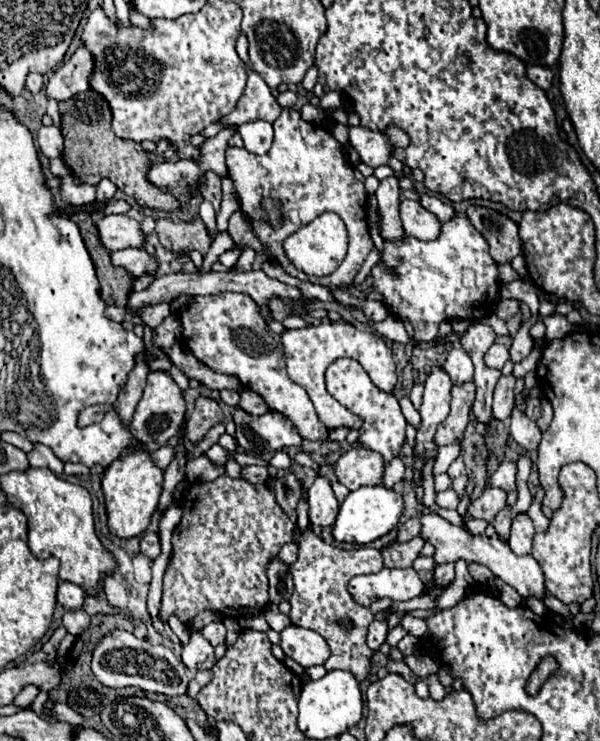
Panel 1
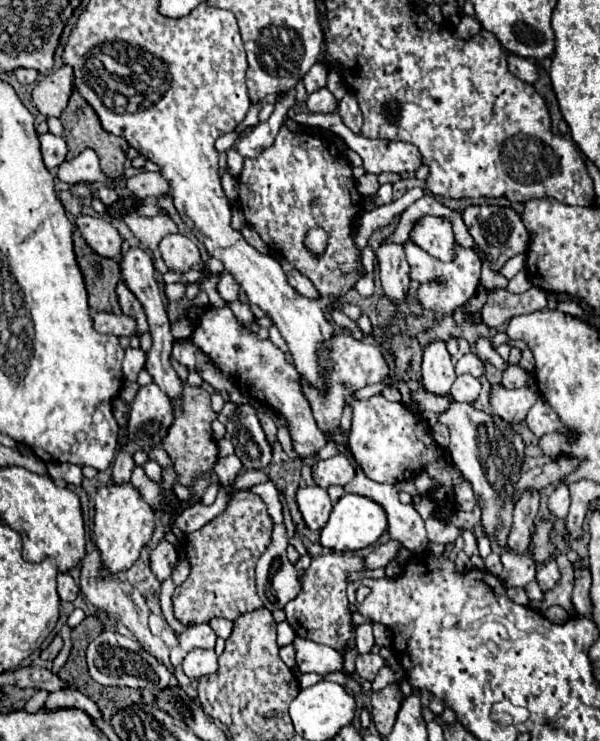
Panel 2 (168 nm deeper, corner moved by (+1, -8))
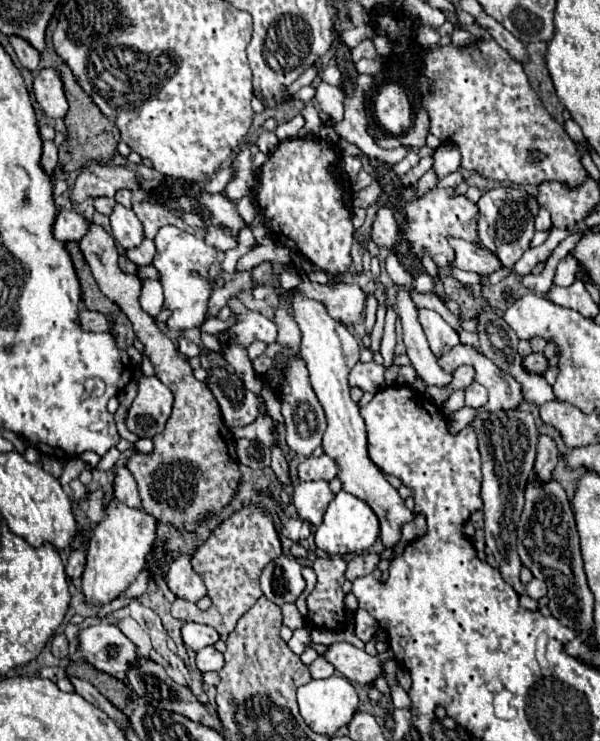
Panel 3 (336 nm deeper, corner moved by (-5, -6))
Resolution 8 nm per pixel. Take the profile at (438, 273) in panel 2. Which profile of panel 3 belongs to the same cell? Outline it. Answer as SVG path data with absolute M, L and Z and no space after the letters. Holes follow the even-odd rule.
M388 254L384 264L386 264L386 272L392 278L392 282L412 282L412 276L402 268L396 254Z

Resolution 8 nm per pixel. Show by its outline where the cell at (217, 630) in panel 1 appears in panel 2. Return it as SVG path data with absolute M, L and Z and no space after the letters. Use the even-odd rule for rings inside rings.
M198 624L180 634L180 646L190 652L192 648L214 648L216 634L208 624Z

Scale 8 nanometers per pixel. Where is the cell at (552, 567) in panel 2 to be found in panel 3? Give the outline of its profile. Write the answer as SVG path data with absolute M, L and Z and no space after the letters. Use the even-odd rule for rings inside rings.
M532 580L532 582L526 586L526 594L528 594L530 598L534 598L534 600L544 598L544 596L546 596L546 586L544 586L544 582Z

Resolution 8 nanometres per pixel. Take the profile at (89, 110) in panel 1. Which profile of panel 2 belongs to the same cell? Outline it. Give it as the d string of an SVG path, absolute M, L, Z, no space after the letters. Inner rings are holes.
M74 90L74 94L70 96L70 102L68 106L64 108L64 112L60 114L60 122L64 126L64 132L62 132L62 138L66 140L68 144L68 160L74 160L84 148L92 148L98 158L100 158L100 168L102 172L108 176L108 178L120 178L124 174L124 164L128 160L128 142L124 138L118 138L118 136L112 136L108 134L100 120L98 120L98 114L94 112L94 108Z

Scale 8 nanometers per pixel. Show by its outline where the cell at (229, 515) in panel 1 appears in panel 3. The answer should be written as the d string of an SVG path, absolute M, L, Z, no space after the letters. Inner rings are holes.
M242 508L234 512L224 524L220 524L212 536L198 548L192 556L192 568L204 580L208 588L208 596L212 598L212 606L208 610L198 610L196 603L176 598L171 607L171 614L182 622L200 622L216 628L220 634L230 634L238 622L238 618L248 612L254 602L262 596L260 590L260 572L268 562L282 554L278 534L274 530L274 522L268 512L262 508Z

